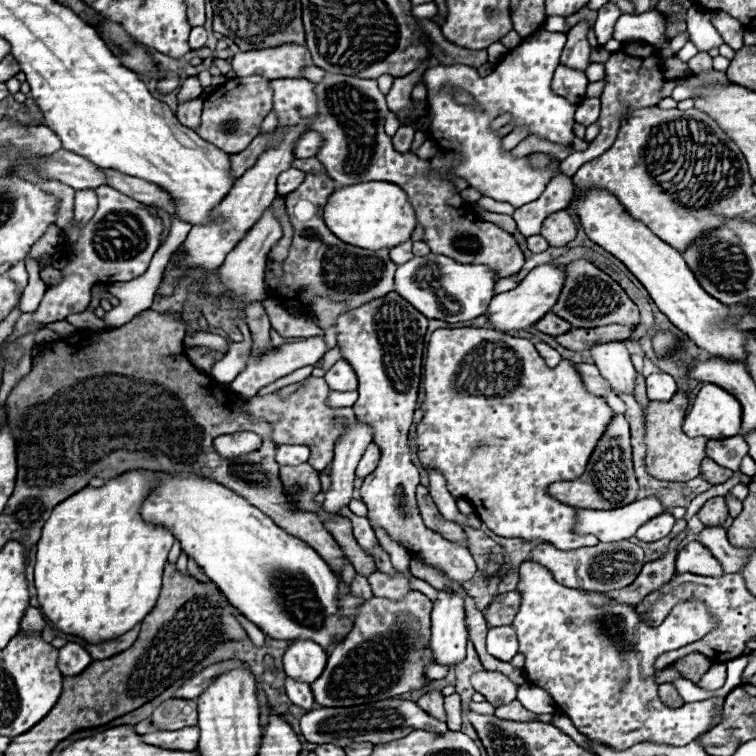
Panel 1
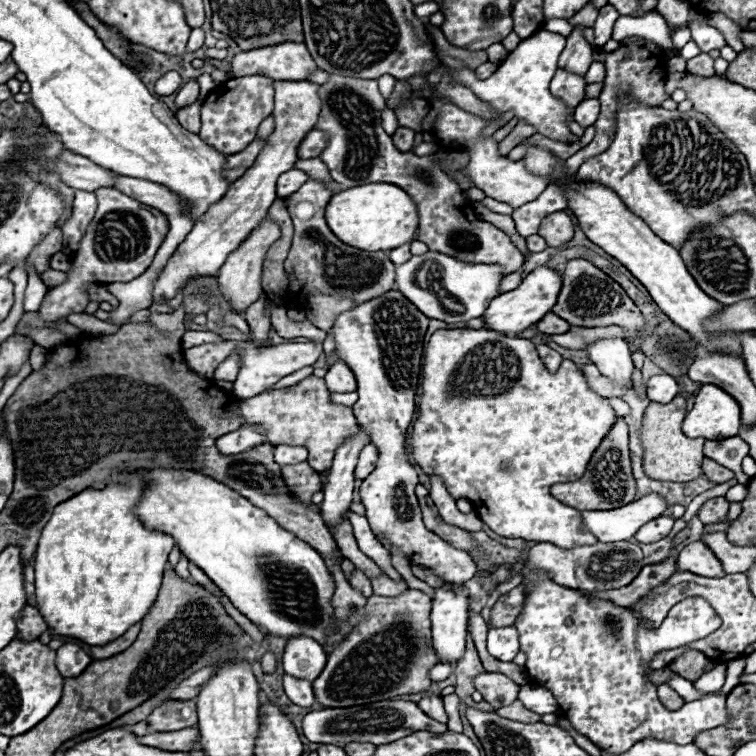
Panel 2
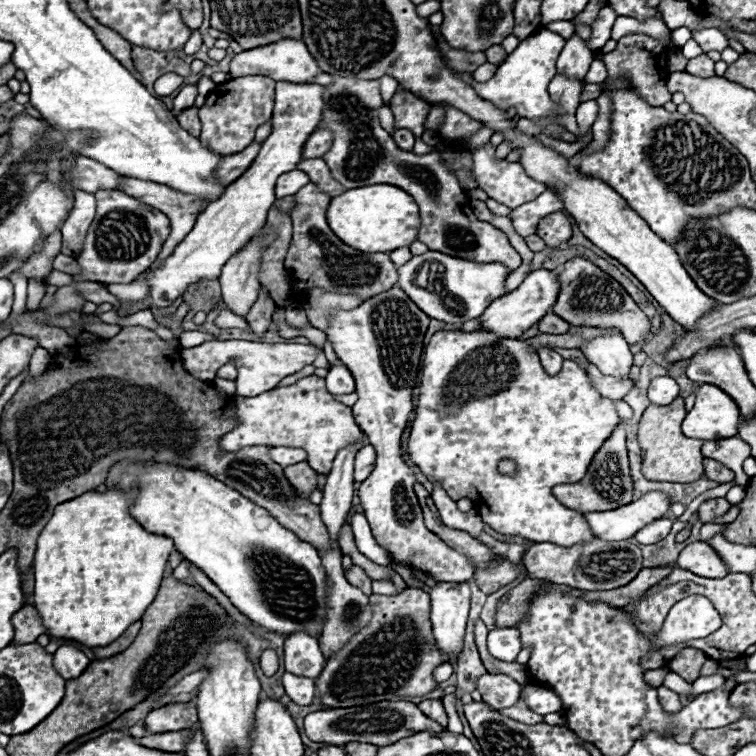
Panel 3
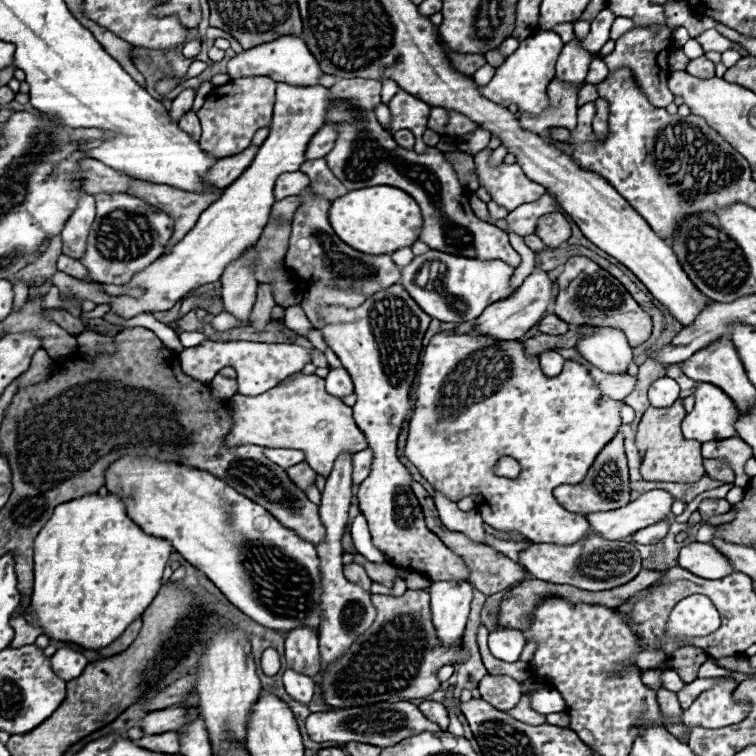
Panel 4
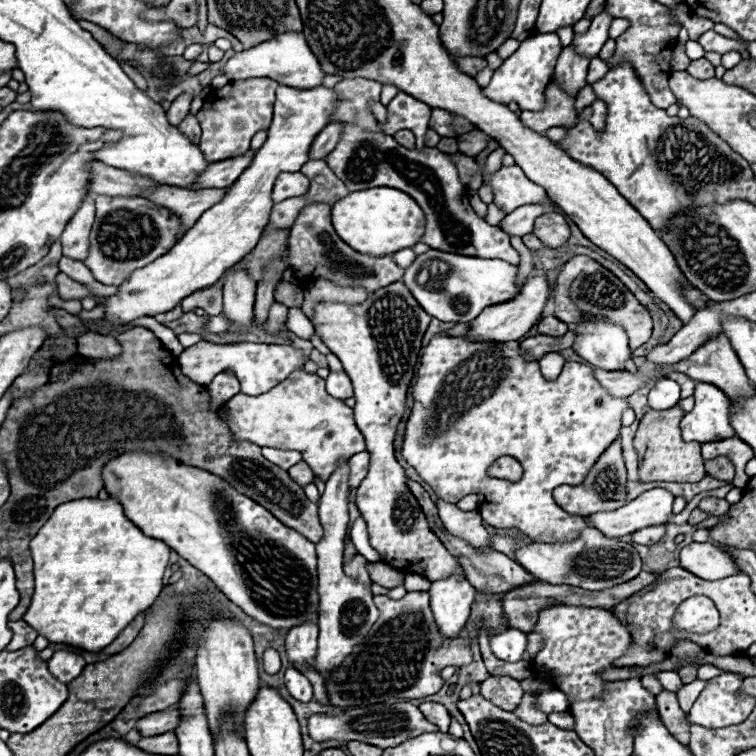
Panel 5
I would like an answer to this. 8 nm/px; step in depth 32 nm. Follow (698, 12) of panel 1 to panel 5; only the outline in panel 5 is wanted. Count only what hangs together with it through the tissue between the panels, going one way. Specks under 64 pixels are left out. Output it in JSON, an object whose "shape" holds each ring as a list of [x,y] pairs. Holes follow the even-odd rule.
{"shape":[[[708,30],[704,32],[698,42],[702,44],[702,48],[706,52],[718,52],[718,54],[724,54],[724,52],[730,52],[730,50],[736,50],[736,52],[742,52],[746,50],[746,46],[740,42],[740,40],[730,40],[730,38],[724,38],[720,36],[718,32],[714,30]]]}

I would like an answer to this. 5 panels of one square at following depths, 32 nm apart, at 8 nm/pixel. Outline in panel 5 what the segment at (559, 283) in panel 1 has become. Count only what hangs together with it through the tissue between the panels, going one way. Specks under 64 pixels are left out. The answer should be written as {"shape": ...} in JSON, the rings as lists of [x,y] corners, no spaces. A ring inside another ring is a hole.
{"shape":[[[544,274],[528,276],[518,296],[514,296],[512,300],[506,300],[506,304],[494,304],[494,306],[484,308],[484,312],[476,320],[472,320],[466,336],[474,340],[494,340],[494,342],[520,340],[540,320],[548,298],[550,298],[550,286],[548,286],[546,276]]]}

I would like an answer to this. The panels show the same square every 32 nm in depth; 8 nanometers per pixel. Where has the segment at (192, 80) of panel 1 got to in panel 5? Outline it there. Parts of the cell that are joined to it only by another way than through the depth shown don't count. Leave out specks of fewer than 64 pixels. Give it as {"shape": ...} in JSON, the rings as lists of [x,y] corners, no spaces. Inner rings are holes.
{"shape":[[[188,92],[180,94],[180,96],[172,102],[172,106],[170,106],[170,110],[168,110],[168,120],[170,120],[172,126],[178,126],[178,124],[182,122],[182,118],[190,112],[190,104],[192,104],[192,94],[188,94]]]}

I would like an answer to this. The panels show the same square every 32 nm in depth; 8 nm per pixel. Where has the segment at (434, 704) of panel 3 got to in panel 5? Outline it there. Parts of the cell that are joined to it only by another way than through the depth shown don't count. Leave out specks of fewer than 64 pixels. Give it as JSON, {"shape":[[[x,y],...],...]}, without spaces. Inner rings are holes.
{"shape":[[[426,702],[426,704],[420,704],[420,710],[422,714],[440,728],[440,732],[448,732],[448,726],[450,726],[450,714],[448,710],[442,706],[442,704],[436,704],[436,702]]]}

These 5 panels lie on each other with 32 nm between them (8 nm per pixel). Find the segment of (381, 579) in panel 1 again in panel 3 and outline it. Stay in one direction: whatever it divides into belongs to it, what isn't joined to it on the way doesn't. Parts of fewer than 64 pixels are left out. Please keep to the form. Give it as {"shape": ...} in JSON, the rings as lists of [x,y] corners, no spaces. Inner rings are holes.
{"shape":[[[374,580],[374,582],[372,582],[372,592],[374,592],[374,594],[384,594],[384,596],[398,594],[394,582],[390,582],[390,580]]]}

